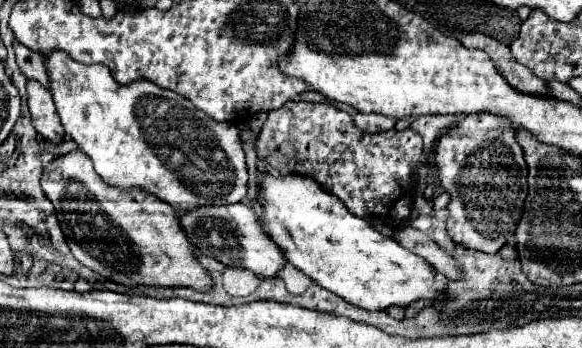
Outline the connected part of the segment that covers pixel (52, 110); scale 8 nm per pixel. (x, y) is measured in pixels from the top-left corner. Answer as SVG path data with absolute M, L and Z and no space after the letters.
M28 81L28 107L38 135L42 135L42 139L52 145L62 143L66 133L58 119L52 93L36 81Z

